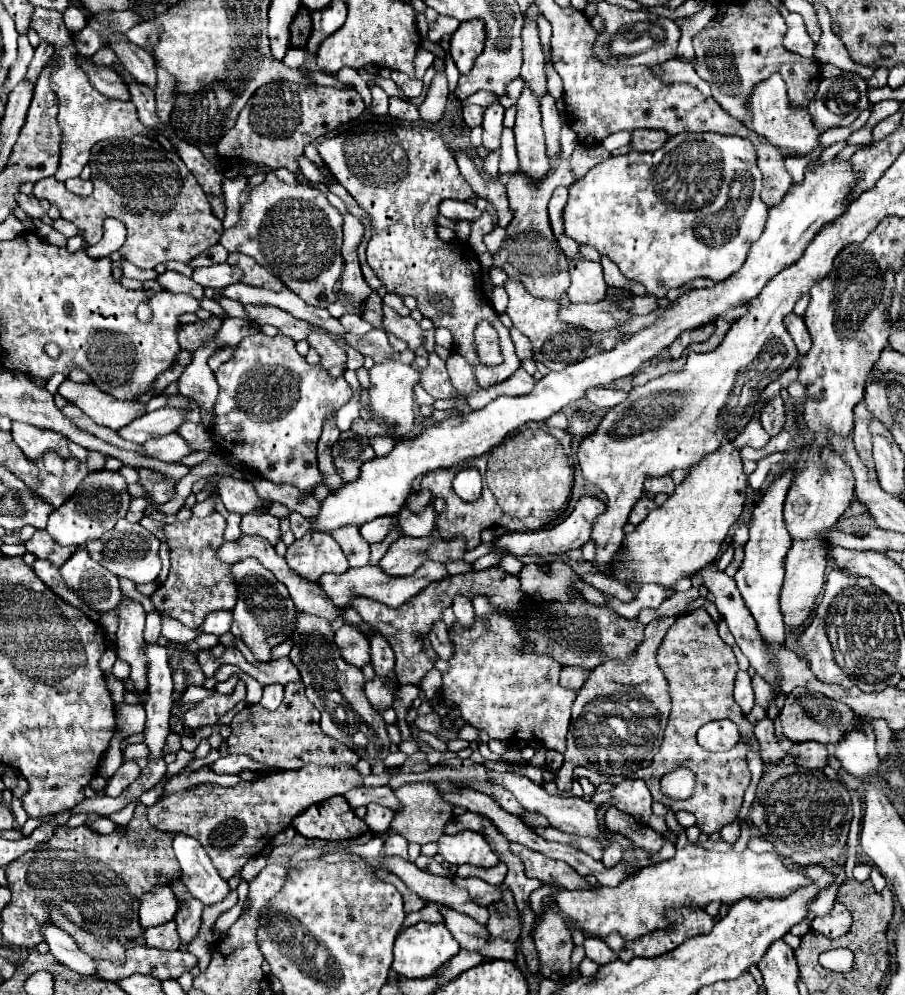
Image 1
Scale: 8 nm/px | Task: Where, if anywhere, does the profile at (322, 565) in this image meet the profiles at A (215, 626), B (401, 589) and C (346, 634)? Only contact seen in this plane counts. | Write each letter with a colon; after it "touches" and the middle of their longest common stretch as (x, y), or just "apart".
A: apart
B: touches (331, 573)
C: apart

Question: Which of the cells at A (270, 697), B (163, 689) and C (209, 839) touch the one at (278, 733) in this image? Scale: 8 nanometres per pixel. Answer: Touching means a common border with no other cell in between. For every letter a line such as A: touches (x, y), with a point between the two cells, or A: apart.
A: touches (277, 706)
B: apart
C: touches (318, 764)

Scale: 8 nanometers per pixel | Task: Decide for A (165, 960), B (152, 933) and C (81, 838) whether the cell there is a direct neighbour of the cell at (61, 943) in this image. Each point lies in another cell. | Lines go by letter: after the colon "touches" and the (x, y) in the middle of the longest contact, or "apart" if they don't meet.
A: touches (96, 967)
B: apart
C: touches (40, 930)

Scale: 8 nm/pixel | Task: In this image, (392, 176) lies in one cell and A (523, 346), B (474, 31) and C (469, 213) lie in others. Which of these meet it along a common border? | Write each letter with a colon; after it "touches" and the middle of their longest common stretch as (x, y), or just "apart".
A: touches (514, 346)
B: apart
C: touches (451, 199)

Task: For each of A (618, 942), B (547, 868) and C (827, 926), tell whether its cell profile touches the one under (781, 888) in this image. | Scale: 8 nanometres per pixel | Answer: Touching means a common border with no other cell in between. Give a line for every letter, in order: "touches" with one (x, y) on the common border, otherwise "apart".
A: touches (654, 929)
B: touches (579, 888)
C: apart

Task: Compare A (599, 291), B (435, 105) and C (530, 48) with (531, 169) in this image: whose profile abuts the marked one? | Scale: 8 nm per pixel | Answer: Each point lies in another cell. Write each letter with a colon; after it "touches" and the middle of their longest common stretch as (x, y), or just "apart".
A: apart
B: apart
C: touches (532, 90)

